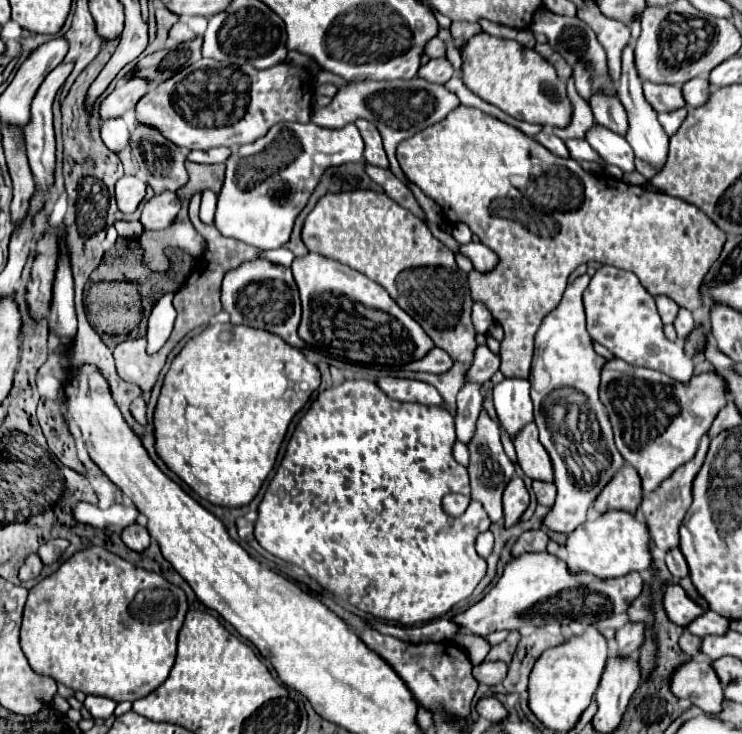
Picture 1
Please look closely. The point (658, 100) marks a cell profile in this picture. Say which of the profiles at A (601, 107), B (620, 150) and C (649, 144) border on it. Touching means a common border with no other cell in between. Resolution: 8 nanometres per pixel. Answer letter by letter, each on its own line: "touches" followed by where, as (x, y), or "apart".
A: apart
B: apart
C: touches (646, 100)

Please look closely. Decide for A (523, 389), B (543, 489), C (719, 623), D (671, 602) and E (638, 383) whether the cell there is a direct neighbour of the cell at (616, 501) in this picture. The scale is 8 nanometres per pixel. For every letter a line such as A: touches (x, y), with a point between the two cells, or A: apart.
A: apart
B: apart
C: apart
D: apart
E: touches (640, 480)

